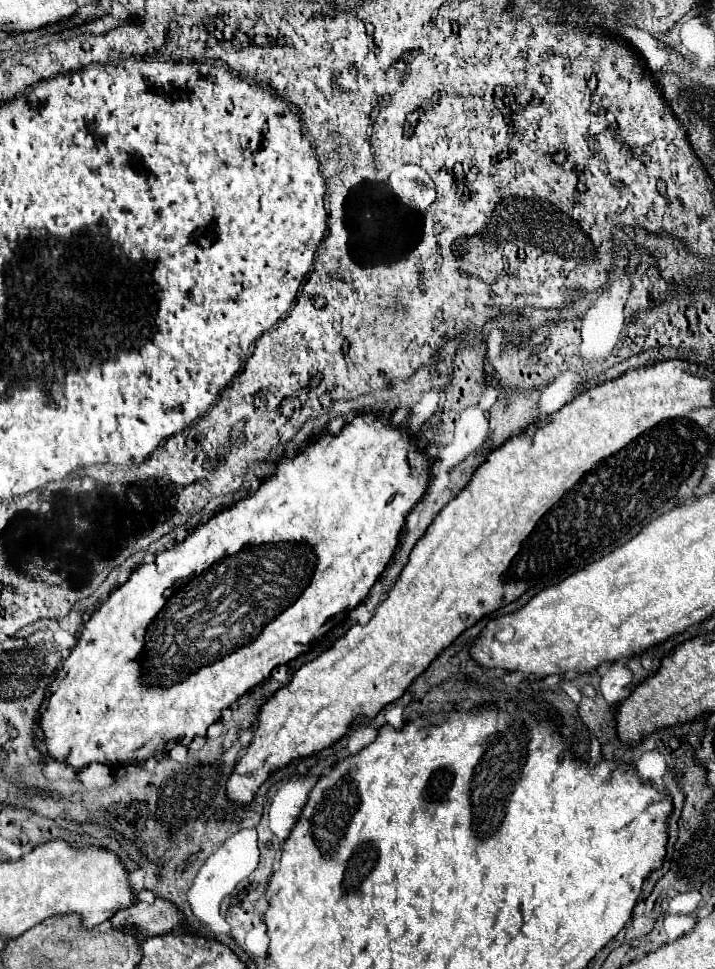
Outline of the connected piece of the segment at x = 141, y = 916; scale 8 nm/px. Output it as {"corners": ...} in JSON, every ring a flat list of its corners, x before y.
{"corners":[[155,898,153,904,135,902,129,908,119,910,111,918,111,924,115,924,115,926,133,924,145,936,167,934,171,930,181,928,183,922,185,922,183,912,179,912,179,908,175,908,175,904,171,904,169,900,163,900,163,898]]}

